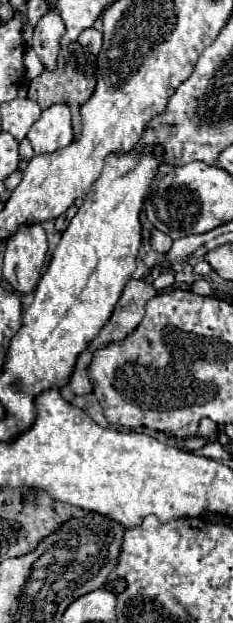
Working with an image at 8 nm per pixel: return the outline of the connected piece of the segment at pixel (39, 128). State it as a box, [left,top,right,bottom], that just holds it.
[26,105,74,155]

